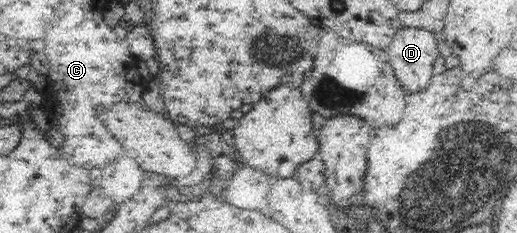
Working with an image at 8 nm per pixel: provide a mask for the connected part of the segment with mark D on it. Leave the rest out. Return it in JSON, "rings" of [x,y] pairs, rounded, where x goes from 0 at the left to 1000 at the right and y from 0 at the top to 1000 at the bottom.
{"rings":[[[778,112],[747,219],[781,391],[820,378],[838,335],[841,258],[851,249],[843,137],[812,116]]]}

